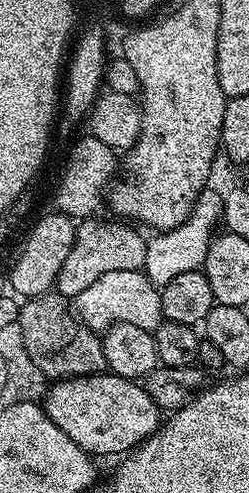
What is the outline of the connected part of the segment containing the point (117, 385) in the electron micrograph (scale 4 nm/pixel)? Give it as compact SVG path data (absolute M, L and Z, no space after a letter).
M104 371L92 377L69 377L54 382L45 400L47 414L86 453L126 455L155 434L161 424L161 410L138 380Z

